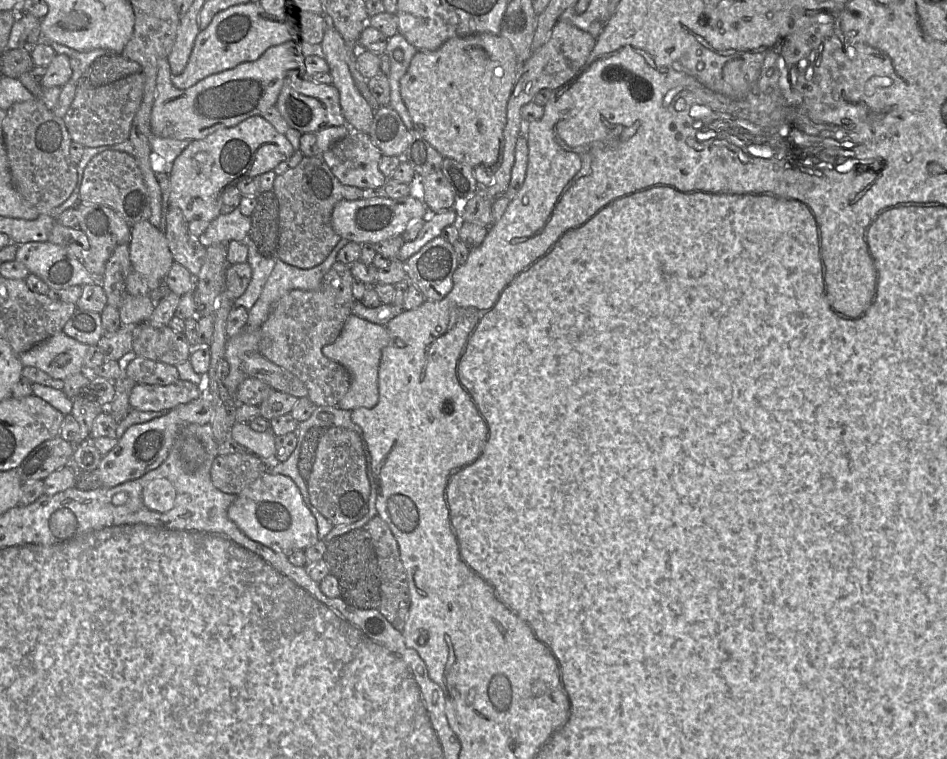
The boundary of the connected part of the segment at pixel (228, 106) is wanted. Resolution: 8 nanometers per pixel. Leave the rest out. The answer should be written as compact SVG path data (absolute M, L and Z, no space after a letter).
M297 33L292 39L268 48L257 60L210 75L185 90L172 85L167 59L159 60L150 115L152 134L178 140L201 140L218 129L233 127L249 117L260 116L263 111L275 107L286 73L310 75L305 66L306 58L320 50L319 42Z

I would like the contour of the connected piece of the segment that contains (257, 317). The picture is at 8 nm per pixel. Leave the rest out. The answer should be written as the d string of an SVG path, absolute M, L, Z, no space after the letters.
M341 238L328 257L321 264L310 269L297 268L277 260L259 298L248 311L245 330L260 329L274 305L290 291L317 289L325 274L337 262L338 252L349 242Z

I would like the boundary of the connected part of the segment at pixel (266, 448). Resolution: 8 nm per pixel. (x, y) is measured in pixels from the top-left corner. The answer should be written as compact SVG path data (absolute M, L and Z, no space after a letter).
M236 422L230 438L264 460L274 461L275 435L272 430L258 432L245 422Z

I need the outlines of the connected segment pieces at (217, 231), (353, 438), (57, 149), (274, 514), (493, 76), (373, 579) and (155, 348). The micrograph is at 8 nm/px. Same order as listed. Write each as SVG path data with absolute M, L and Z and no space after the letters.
M235 209L229 214L220 214L214 219L199 240L205 246L211 244L228 244L230 241L246 243L250 230L250 218Z
M317 406L312 415L299 422L297 445L301 444L298 461L299 473L308 487L311 504L334 526L352 524L369 511L371 484L366 456L359 435L337 422L327 422L332 414L325 406Z
M40 98L15 103L7 110L3 135L14 187L41 215L50 215L71 196L77 183L78 172L70 158L70 146L73 140L64 119L54 115Z
M269 469L236 496L227 515L250 539L285 554L305 550L319 541L317 520L306 506L299 487L289 476L273 473Z
M479 33L447 40L433 51L417 51L400 80L400 92L414 128L444 158L476 166L495 167L501 160L507 104L520 75L516 53L501 34Z
M363 528L352 529L326 541L324 553L330 573L336 576L340 597L348 604L361 609L379 609L381 579L376 558L376 547L370 533Z
M145 321L132 327L133 353L153 361L176 365L189 359L192 347L183 333L174 331L169 326L155 327Z

